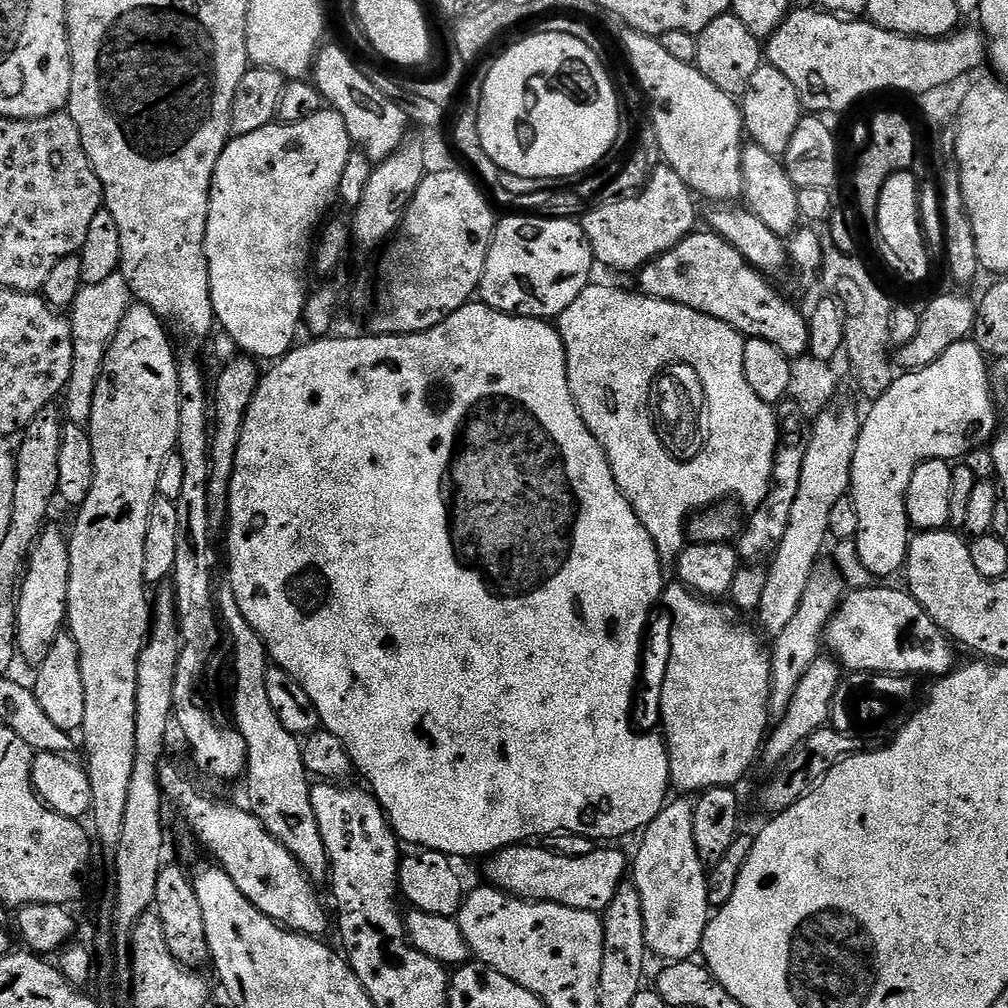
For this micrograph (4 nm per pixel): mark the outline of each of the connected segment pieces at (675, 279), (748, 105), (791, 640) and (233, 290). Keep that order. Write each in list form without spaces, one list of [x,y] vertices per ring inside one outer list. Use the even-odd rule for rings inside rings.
[[[711,230],[700,231],[693,231],[691,236],[678,242],[676,248],[671,248],[660,256],[655,256],[648,264],[639,269],[639,291],[643,295],[653,296],[659,300],[690,306],[690,310],[698,310],[710,318],[718,318],[722,322],[726,322],[726,326],[734,326],[734,330],[738,330],[740,335],[745,338],[765,340],[778,346],[778,350],[782,350],[782,354],[786,354],[790,358],[803,357],[809,351],[808,316],[805,313],[800,313],[790,301],[783,300],[768,285],[771,284],[769,277],[747,264],[742,258],[742,254],[738,254],[738,250],[734,250],[734,246],[726,243],[718,233]]]
[[[767,62],[761,63],[754,78],[750,78],[750,86],[742,97],[742,111],[747,139],[753,144],[762,146],[766,154],[774,154],[781,158],[786,154],[794,138],[794,130],[798,130],[798,122],[806,115],[798,90],[794,90],[790,78],[786,78],[782,70]]]
[[[821,562],[817,564],[816,569],[810,574],[810,582],[806,585],[806,591],[802,594],[802,606],[798,606],[798,614],[794,614],[794,618],[790,621],[790,626],[786,626],[786,630],[782,630],[782,634],[778,634],[774,637],[770,644],[770,655],[772,657],[772,699],[770,701],[770,712],[773,717],[779,718],[784,715],[784,711],[790,706],[790,698],[794,698],[794,690],[798,690],[798,682],[802,682],[802,678],[810,670],[810,666],[815,660],[821,659],[822,652],[820,652],[820,644],[822,648],[822,641],[825,639],[828,631],[828,623],[831,622],[833,614],[839,610],[841,602],[844,600],[846,595],[846,585],[840,569],[836,567],[835,563],[832,562]]]
[[[331,110],[318,111],[310,118],[306,118],[306,122],[267,124],[262,130],[254,130],[254,134],[229,139],[228,145],[222,150],[222,158],[218,158],[218,166],[214,170],[214,178],[212,179],[204,253],[208,259],[208,281],[212,291],[212,314],[215,323],[226,334],[230,334],[230,338],[234,338],[236,347],[241,353],[252,358],[259,358],[261,361],[264,359],[268,360],[267,362],[275,362],[281,356],[292,351],[297,343],[296,331],[301,331],[304,306],[310,295],[310,287],[308,288],[307,284],[308,268],[310,272],[310,249],[313,247],[314,237],[321,227],[320,219],[323,218],[324,211],[331,206],[332,200],[334,204],[337,199],[342,182],[342,170],[346,166],[346,158],[352,151],[354,151],[354,145],[348,136],[346,122],[342,122],[340,115]]]

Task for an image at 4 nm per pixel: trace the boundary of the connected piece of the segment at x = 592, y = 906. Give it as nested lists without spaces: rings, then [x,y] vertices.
[[[525,842],[493,852],[483,864],[484,876],[488,879],[485,881],[511,896],[599,913],[603,913],[610,902],[614,902],[614,894],[618,894],[620,885],[625,883],[630,872],[629,857],[624,857],[616,846],[598,846],[582,858],[566,858],[562,854],[554,854]]]

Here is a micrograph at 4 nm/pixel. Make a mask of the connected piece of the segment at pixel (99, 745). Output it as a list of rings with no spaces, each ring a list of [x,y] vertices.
[[[136,302],[124,315],[108,344],[86,425],[94,446],[94,486],[86,502],[79,505],[76,529],[70,532],[68,542],[70,582],[66,628],[78,646],[82,690],[86,690],[86,718],[82,735],[92,791],[90,821],[95,839],[98,844],[100,839],[108,854],[115,853],[118,842],[122,842],[122,821],[126,818],[126,801],[130,795],[130,777],[134,774],[136,757],[134,718],[138,702],[138,658],[154,619],[150,600],[144,597],[146,522],[150,518],[150,506],[158,495],[158,473],[162,470],[162,462],[166,462],[173,452],[178,438],[178,356],[172,353],[167,331],[165,321],[154,314],[154,310]]]

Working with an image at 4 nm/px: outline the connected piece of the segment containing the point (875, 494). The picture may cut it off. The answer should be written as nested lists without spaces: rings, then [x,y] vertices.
[[[969,338],[959,340],[957,344],[950,346],[950,350],[946,350],[946,354],[942,354],[942,358],[938,358],[938,362],[934,362],[925,368],[919,368],[917,372],[905,371],[903,374],[897,375],[896,381],[890,386],[890,390],[886,390],[886,394],[882,394],[882,398],[871,401],[869,408],[872,409],[869,410],[868,416],[866,412],[866,415],[863,417],[860,433],[858,434],[858,446],[854,450],[850,495],[854,506],[858,506],[858,530],[856,531],[856,539],[854,541],[858,550],[858,558],[862,558],[862,566],[866,566],[866,570],[873,578],[892,576],[895,572],[899,573],[903,569],[905,560],[908,558],[910,525],[908,523],[908,512],[904,508],[904,496],[908,492],[910,478],[914,478],[916,467],[927,460],[959,461],[967,456],[973,448],[983,448],[995,437],[998,431],[998,423],[996,424],[996,404],[992,401],[992,392],[994,393],[994,384],[990,379],[989,361],[974,340]]]

